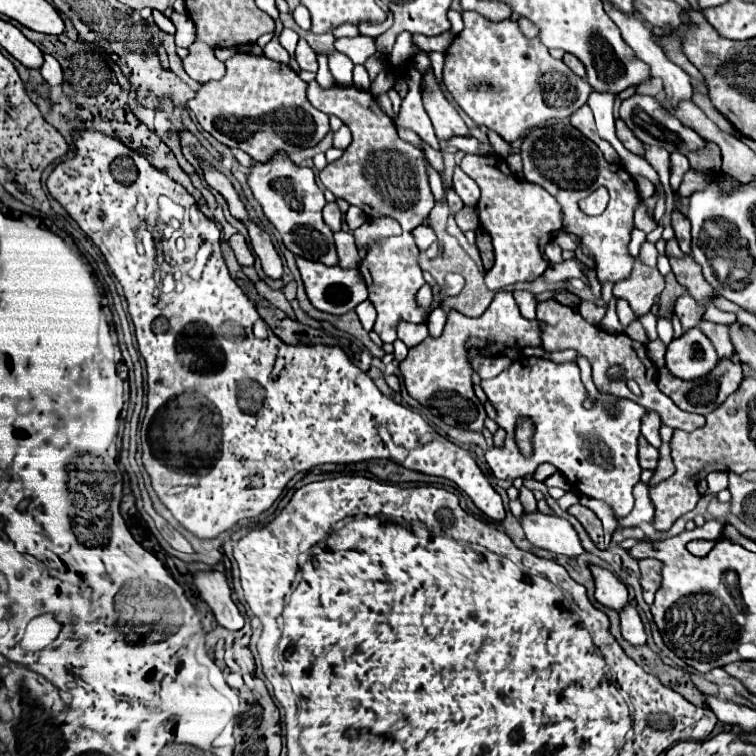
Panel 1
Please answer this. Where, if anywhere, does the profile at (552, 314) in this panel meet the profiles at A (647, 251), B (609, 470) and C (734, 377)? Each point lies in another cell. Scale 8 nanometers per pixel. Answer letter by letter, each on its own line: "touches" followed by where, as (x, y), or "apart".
A: apart
B: touches (636, 402)
C: touches (673, 400)

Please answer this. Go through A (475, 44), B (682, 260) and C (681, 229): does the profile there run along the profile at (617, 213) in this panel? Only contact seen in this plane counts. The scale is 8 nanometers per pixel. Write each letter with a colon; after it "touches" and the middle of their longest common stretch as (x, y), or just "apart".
A: touches (545, 125)
B: apart
C: apart

